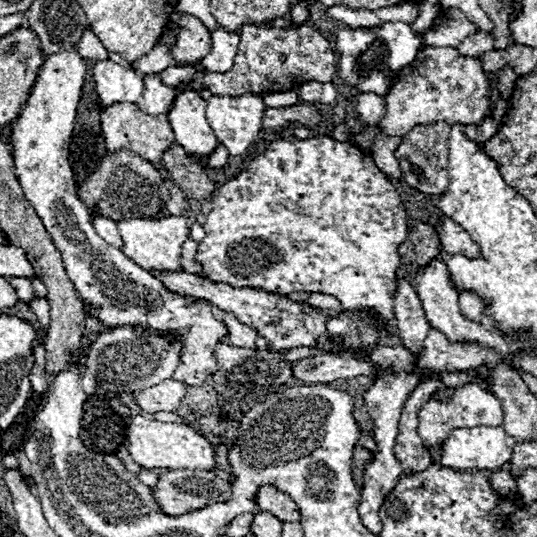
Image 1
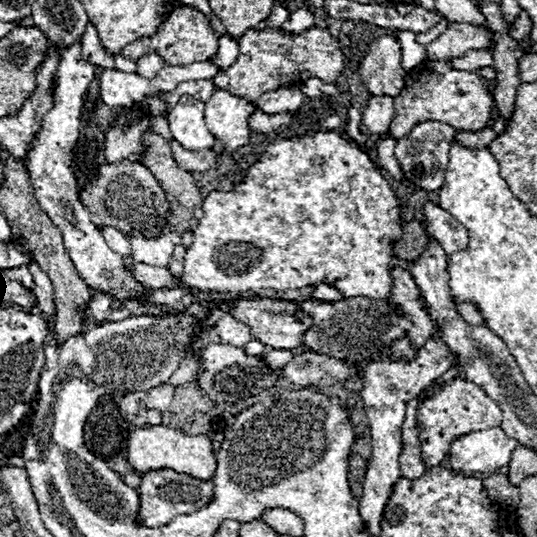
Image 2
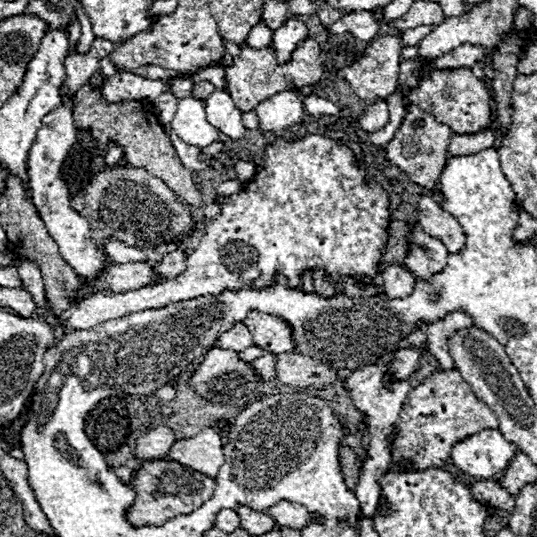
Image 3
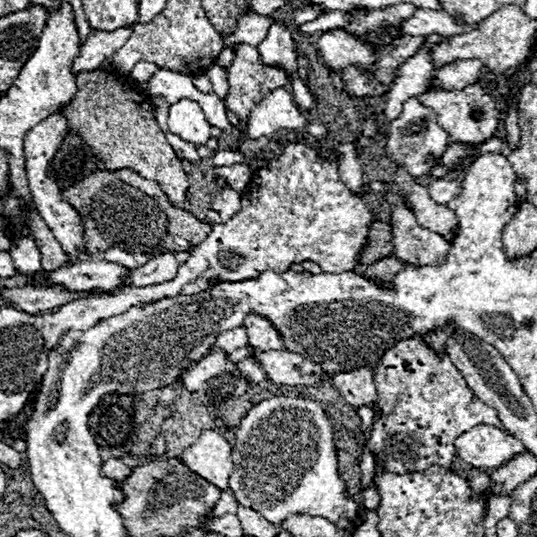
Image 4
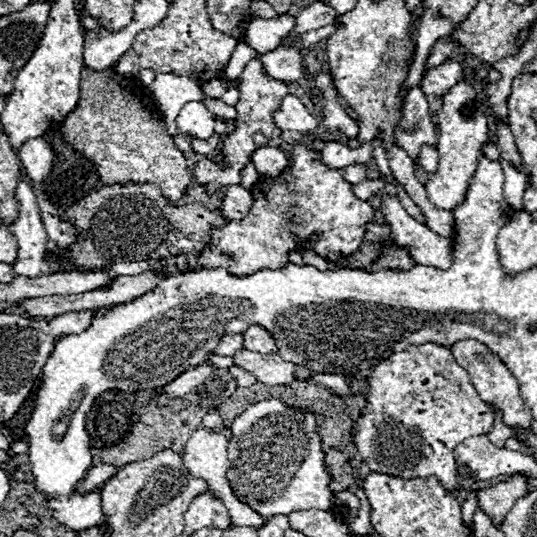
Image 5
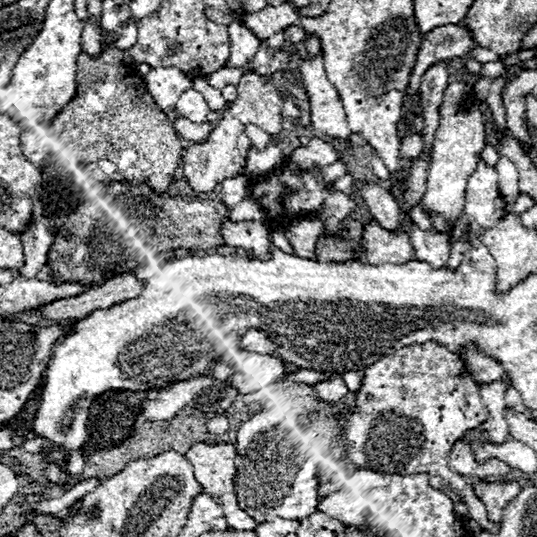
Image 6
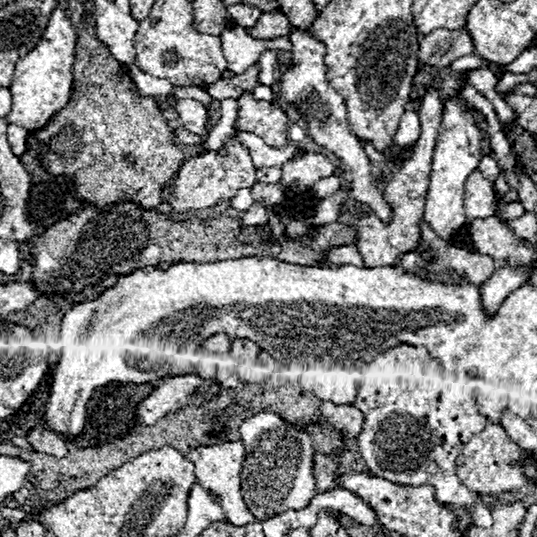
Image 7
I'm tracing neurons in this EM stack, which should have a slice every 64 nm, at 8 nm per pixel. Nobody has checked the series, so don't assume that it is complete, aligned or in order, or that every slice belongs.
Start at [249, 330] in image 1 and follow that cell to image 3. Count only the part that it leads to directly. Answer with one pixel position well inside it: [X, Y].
[239, 340]

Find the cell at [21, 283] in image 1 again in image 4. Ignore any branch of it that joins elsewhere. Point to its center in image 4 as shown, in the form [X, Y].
[0, 264]

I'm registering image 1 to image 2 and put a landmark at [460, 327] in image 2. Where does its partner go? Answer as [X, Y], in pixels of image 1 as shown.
[456, 326]

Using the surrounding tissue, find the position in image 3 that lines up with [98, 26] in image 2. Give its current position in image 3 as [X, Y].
[95, 24]

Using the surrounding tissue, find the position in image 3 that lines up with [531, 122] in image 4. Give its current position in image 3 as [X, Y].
[523, 117]

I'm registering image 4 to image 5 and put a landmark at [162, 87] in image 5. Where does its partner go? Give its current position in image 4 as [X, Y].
[158, 83]

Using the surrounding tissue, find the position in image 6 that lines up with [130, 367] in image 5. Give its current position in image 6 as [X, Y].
[135, 371]

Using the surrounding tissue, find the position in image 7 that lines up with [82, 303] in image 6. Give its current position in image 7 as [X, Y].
[74, 299]

